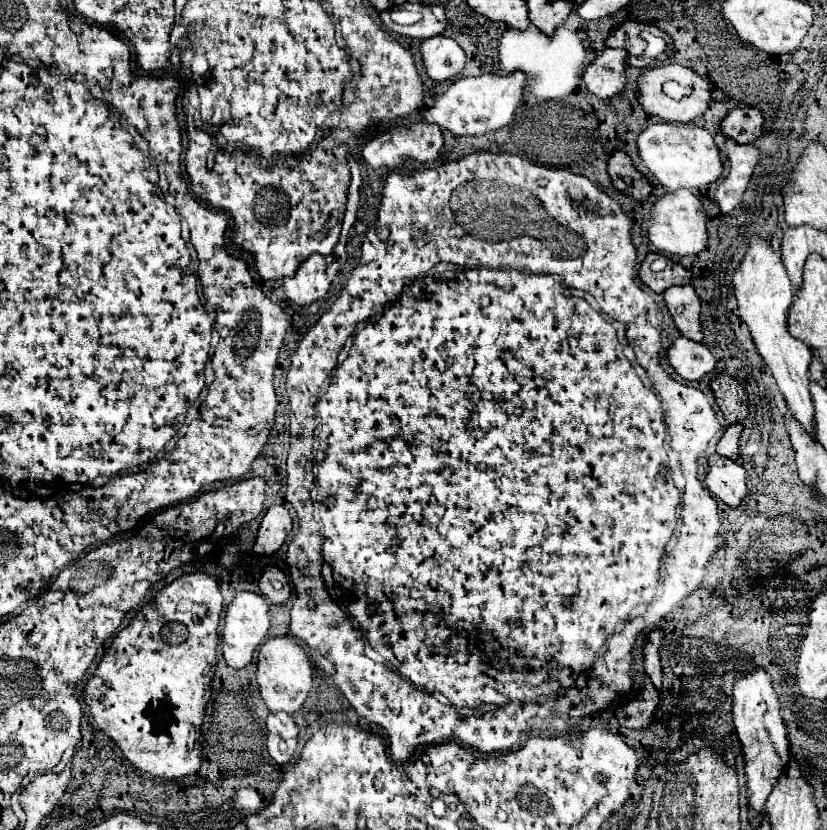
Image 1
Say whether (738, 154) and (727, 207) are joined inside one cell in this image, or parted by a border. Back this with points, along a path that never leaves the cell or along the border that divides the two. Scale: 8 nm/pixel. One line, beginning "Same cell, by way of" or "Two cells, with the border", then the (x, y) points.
Same cell, by way of (736, 183)

